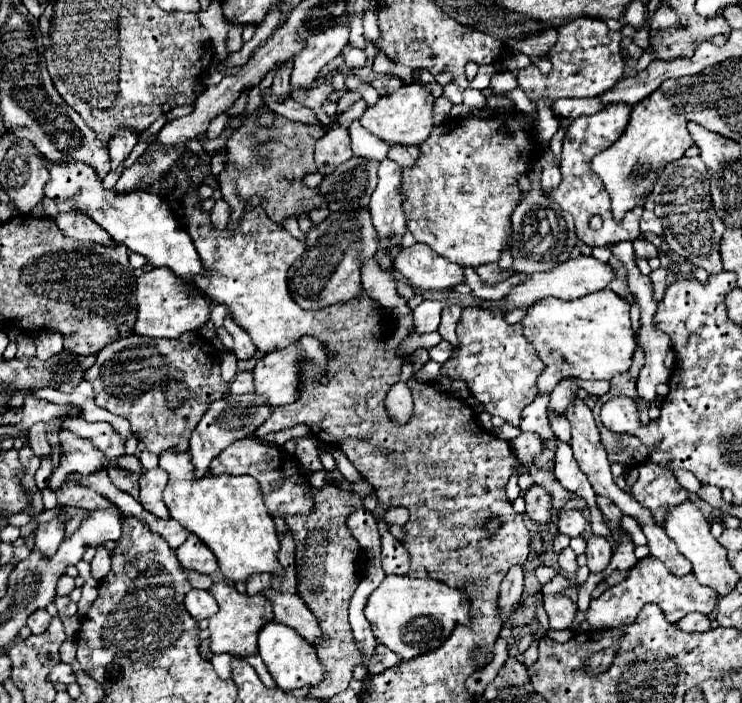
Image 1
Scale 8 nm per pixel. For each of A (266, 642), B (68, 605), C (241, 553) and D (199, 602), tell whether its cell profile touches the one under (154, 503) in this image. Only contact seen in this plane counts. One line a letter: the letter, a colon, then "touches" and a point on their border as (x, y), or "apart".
A: apart
B: apart
C: touches (164, 488)
D: apart

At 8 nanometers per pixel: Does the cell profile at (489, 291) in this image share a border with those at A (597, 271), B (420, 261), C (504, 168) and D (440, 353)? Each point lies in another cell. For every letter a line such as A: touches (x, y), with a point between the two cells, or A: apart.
A: touches (510, 287)
B: touches (462, 273)
C: touches (469, 266)
D: apart

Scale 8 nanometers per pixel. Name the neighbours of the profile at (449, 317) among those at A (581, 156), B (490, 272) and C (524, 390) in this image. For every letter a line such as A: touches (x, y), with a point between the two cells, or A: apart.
A: apart
B: apart
C: touches (456, 325)

